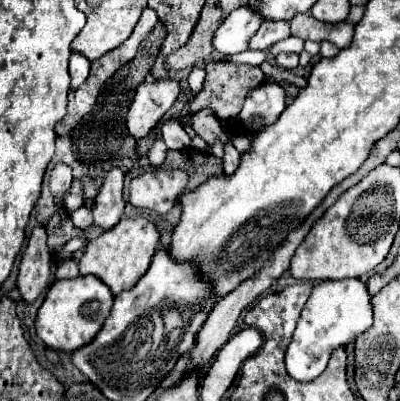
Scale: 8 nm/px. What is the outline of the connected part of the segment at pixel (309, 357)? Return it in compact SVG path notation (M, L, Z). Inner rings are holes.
M360 279L320 281L314 285L310 299L304 305L296 333L285 353L288 374L299 382L309 382L326 369L330 353L354 341L372 325L372 303L366 285Z

